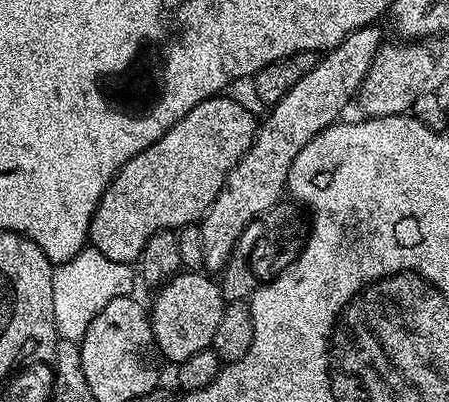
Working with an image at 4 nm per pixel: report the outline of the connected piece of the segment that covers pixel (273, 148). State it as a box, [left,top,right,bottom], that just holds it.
[198,24,385,271]

